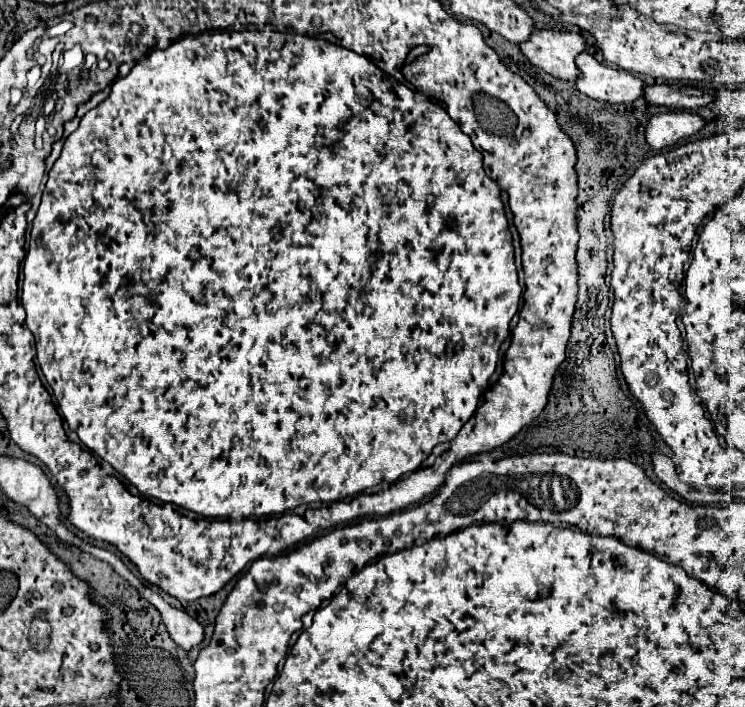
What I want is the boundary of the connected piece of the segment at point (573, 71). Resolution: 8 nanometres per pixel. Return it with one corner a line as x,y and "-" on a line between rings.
538,30
528,42
522,42
520,48
522,54
544,72
562,80
580,78
580,70
574,62
576,56
586,50
586,42
580,34

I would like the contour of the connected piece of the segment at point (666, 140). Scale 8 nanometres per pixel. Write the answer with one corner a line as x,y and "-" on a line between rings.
664,112
656,114
646,128
646,142
654,150
670,148
680,140
694,136
706,122
690,112

